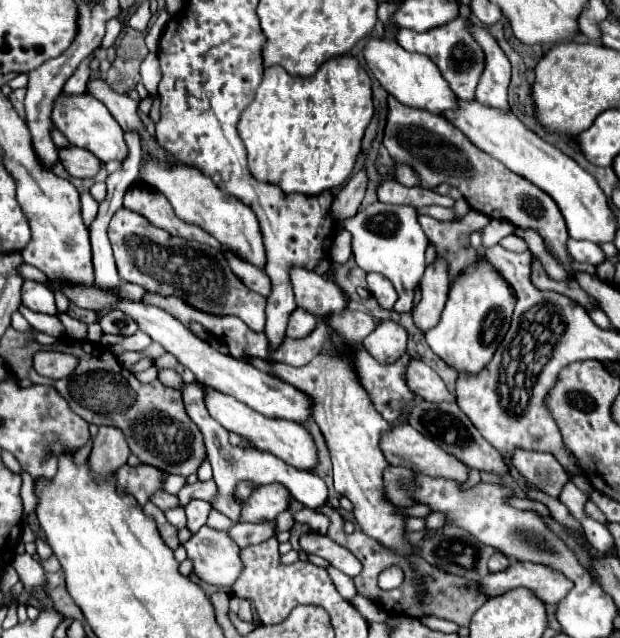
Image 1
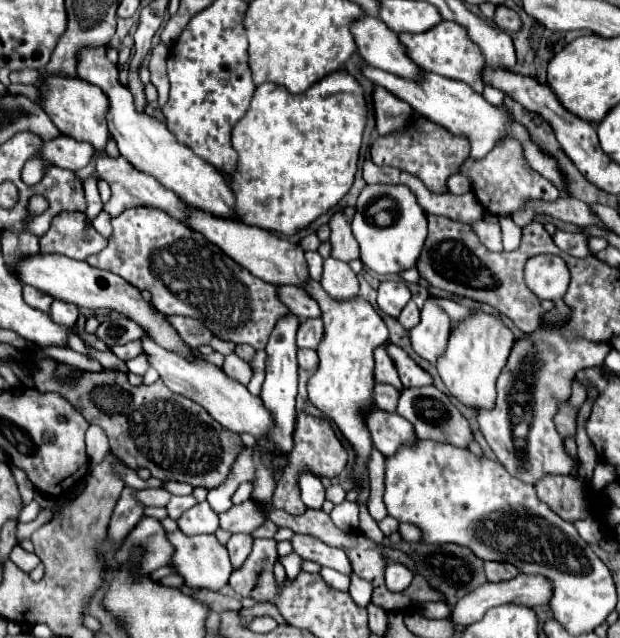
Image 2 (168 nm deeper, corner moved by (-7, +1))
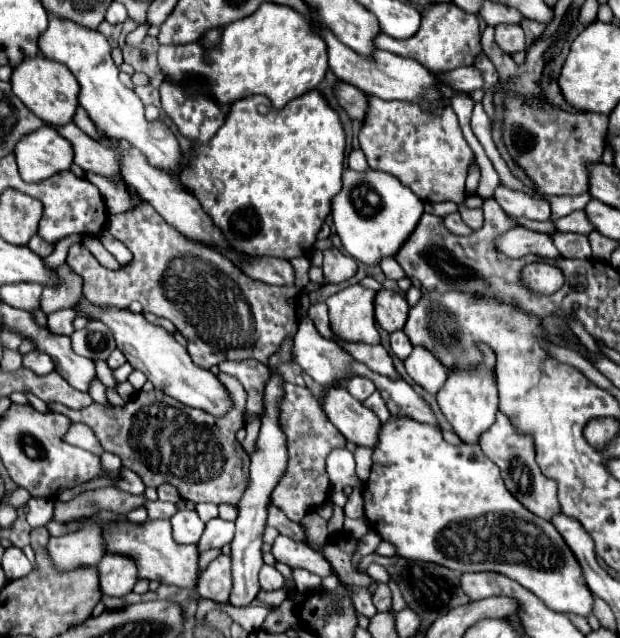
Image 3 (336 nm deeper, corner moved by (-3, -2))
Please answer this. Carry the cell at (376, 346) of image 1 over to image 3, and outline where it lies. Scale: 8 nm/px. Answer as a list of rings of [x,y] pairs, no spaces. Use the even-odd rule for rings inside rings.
[[[353,376],[351,380],[347,380],[345,388],[349,390],[351,396],[355,396],[355,398],[361,400],[361,402],[377,390],[375,384],[373,384],[373,380],[369,380],[369,378],[365,378],[365,376]]]

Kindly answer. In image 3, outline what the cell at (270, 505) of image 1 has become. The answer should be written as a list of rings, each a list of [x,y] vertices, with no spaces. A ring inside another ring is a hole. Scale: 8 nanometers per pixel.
[[[213,518],[207,522],[207,528],[201,536],[201,540],[197,542],[199,550],[207,550],[207,548],[223,548],[227,542],[231,542],[235,536],[235,522],[231,520],[223,520],[223,518]]]

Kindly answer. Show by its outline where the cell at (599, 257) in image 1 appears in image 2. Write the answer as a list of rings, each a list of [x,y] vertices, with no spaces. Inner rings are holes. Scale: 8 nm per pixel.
[[[557,231],[553,235],[553,243],[565,251],[565,253],[571,253],[573,257],[587,257],[589,251],[587,251],[587,237],[581,235],[581,233],[567,233],[567,231]]]

